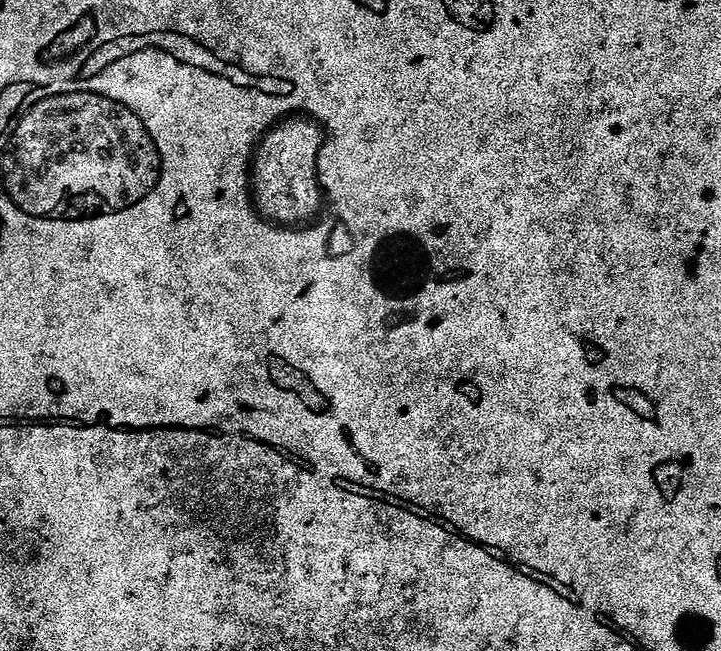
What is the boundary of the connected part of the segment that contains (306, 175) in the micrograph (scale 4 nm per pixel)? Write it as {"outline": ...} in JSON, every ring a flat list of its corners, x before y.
{"outline":[[289,118,281,120,274,128,264,133,252,161,250,169,256,176,256,192,260,192,260,204,264,204,264,212,268,216,276,216,276,208,280,208,280,216,288,216,288,212,312,212,312,204,316,204,316,180,312,180,312,160,316,160,316,144,320,144,320,132,312,128,312,120,307,118]]}

